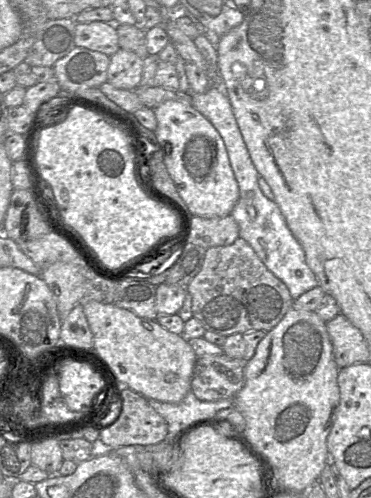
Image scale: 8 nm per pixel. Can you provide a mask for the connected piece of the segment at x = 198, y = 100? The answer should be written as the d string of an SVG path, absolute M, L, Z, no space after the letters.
M211 84L208 90L204 93L191 92L191 104L213 124L221 135L228 153L231 167L238 182L240 197L245 197L247 191L253 191L254 196L252 198L252 205L256 209L256 218L259 217L259 225L266 226L268 218L271 217L274 211L276 210L278 213L281 213L281 210L275 201L269 200L263 194L258 185L259 173L252 162L228 96L220 86Z

